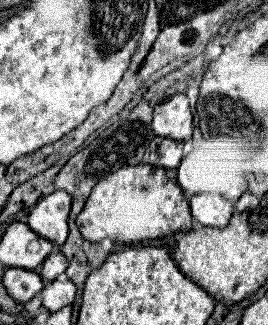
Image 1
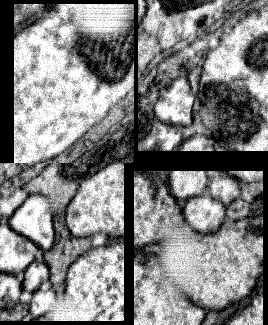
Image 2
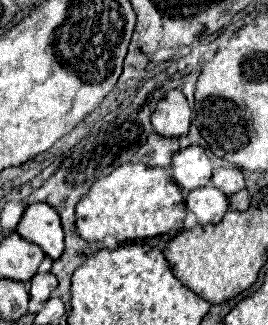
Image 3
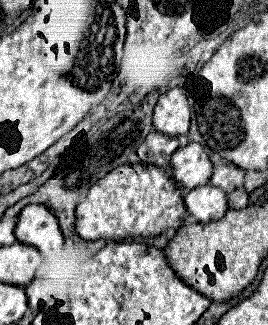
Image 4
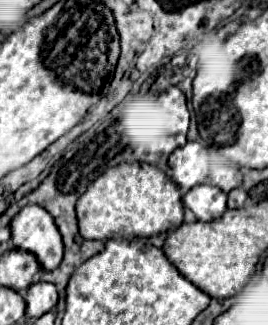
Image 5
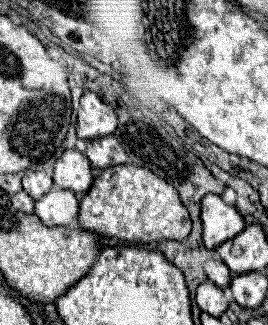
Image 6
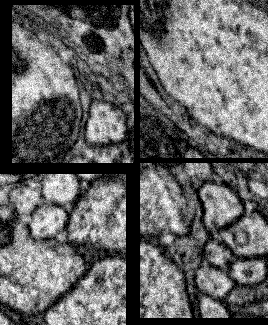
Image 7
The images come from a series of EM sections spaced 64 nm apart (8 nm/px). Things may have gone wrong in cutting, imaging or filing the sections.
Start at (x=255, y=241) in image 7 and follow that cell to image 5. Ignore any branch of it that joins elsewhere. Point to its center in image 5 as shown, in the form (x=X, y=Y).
(x=15, y=270)

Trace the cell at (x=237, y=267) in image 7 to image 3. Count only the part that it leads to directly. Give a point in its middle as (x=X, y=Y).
(x=11, y=298)

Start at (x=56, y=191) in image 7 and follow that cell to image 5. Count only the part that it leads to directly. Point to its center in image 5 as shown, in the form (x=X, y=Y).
(x=190, y=164)

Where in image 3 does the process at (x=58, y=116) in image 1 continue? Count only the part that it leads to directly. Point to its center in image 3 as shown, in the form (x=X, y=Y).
(x=43, y=76)

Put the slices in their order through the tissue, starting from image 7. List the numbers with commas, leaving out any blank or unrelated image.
7, 1, 6, 2, 3, 4, 5

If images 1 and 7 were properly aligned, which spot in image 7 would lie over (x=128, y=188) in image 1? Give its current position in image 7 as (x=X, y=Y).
(x=145, y=181)

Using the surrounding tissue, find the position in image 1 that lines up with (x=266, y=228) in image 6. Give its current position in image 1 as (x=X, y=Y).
(x=1, y=228)

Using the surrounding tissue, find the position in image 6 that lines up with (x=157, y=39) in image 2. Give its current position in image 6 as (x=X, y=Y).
(x=113, y=51)

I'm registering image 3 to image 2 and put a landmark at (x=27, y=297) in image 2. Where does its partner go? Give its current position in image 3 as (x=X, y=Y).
(x=38, y=301)

